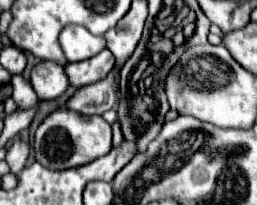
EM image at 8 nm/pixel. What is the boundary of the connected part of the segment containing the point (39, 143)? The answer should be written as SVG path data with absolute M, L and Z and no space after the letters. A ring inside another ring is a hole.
M56 109L50 113L36 129L34 135L34 159L42 163L46 169L70 169L86 165L112 149L112 129L102 117L84 117L80 113L72 113L70 109Z

